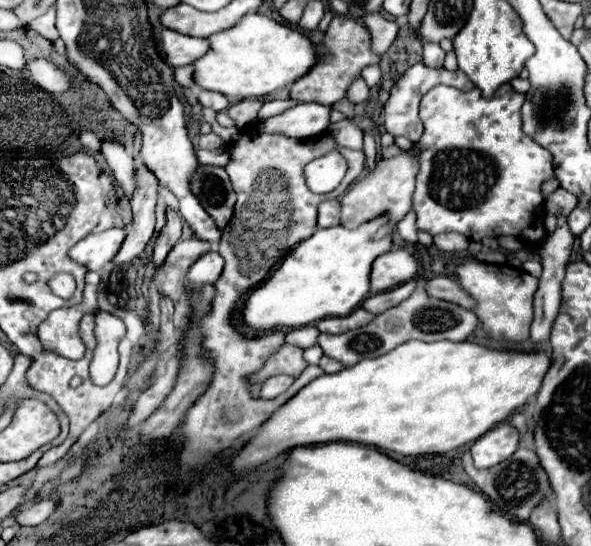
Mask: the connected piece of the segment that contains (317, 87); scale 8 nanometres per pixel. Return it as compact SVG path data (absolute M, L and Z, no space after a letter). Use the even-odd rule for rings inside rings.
M334 17L328 31L320 41L320 59L318 63L300 79L296 79L290 87L290 97L300 101L320 101L320 103L336 103L344 97L348 85L366 65L376 65L380 61L378 55L370 51L370 33L368 29L350 17Z

